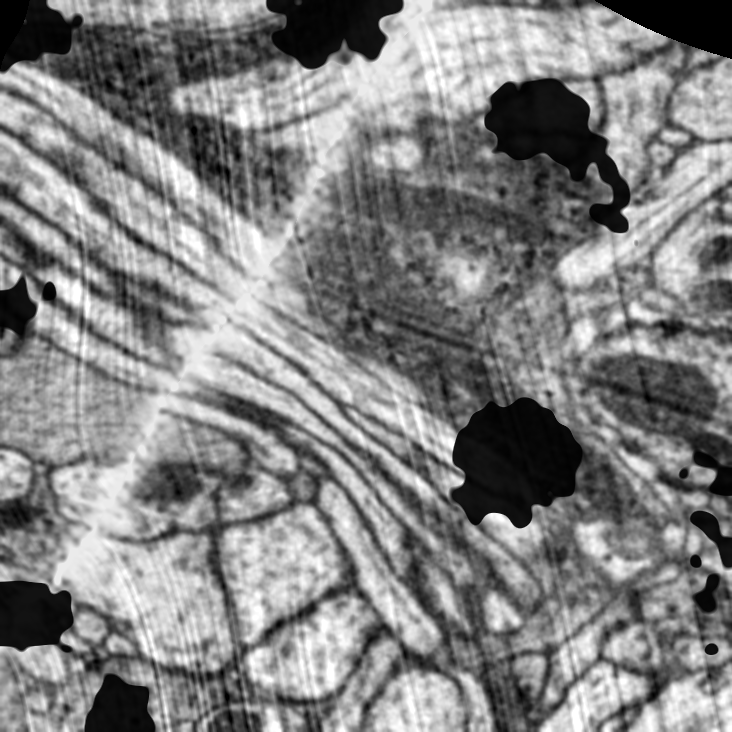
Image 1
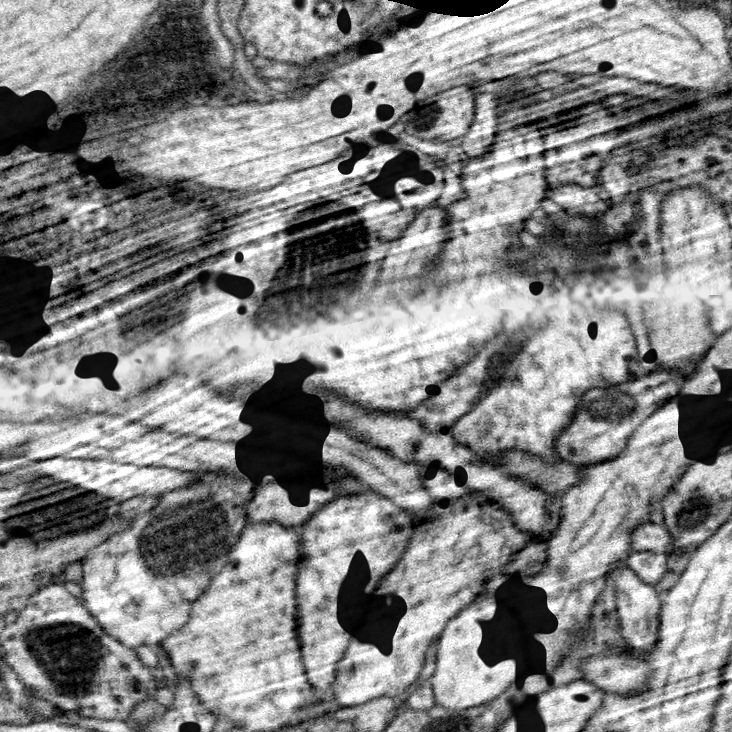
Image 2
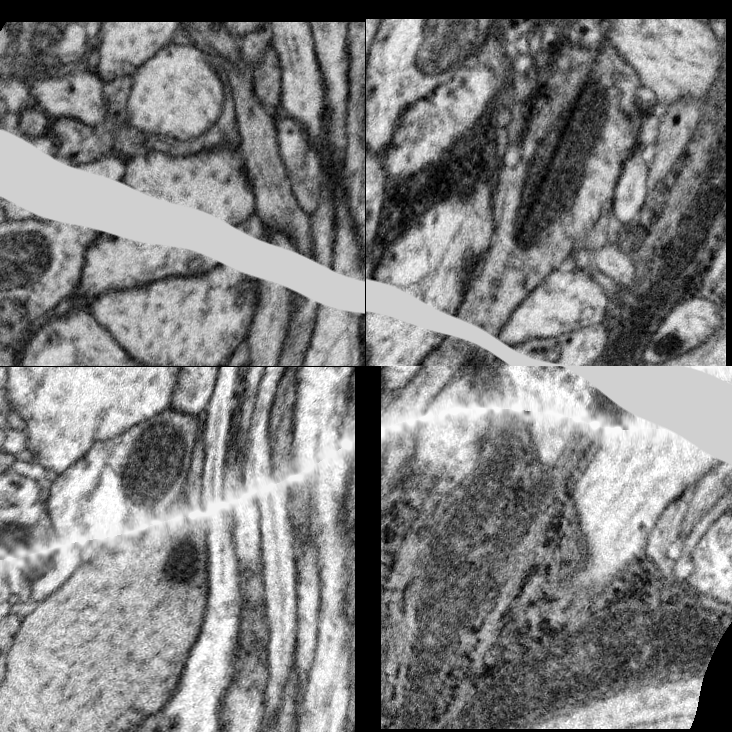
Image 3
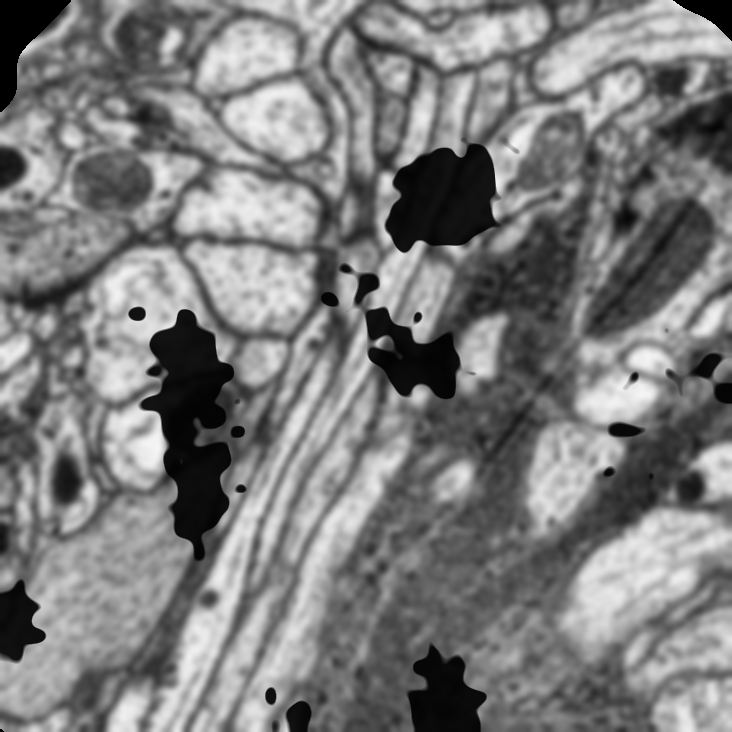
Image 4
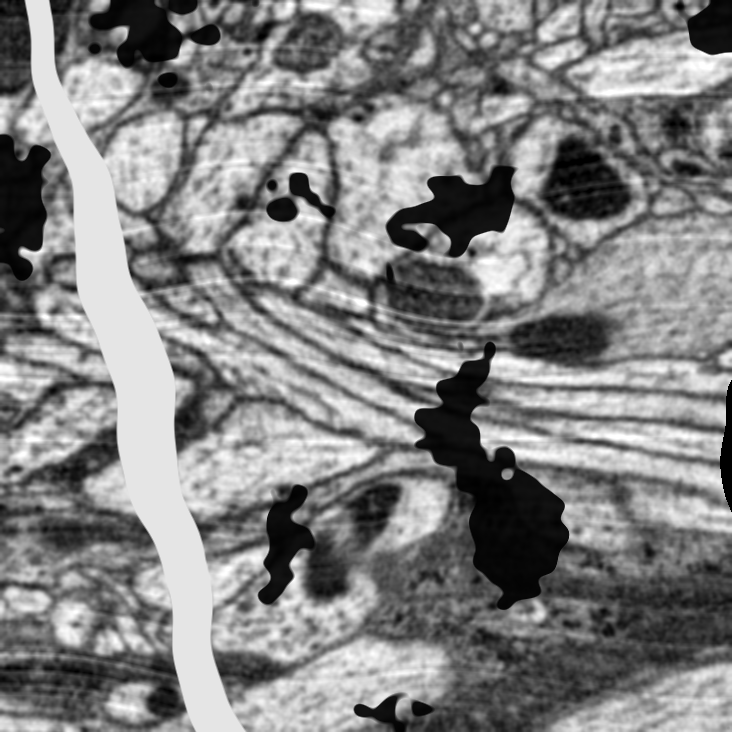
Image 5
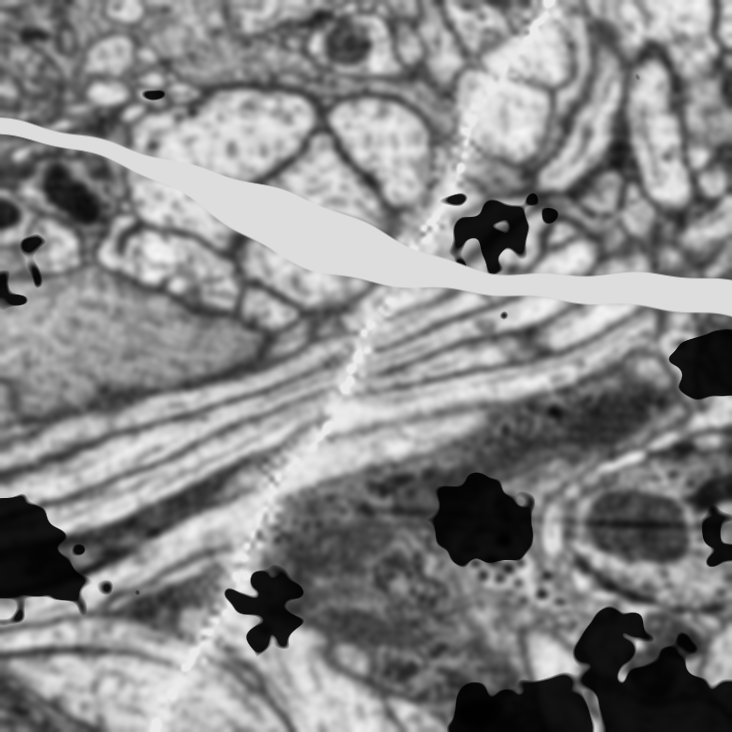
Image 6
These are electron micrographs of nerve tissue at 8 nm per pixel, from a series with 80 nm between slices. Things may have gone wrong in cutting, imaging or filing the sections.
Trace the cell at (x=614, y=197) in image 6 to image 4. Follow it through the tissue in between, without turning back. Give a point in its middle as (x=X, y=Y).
(x=392, y=114)

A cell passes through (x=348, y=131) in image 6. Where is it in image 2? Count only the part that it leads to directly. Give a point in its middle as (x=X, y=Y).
(x=452, y=554)

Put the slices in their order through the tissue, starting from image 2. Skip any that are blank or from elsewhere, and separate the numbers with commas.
2, 5, 3, 4, 1, 6

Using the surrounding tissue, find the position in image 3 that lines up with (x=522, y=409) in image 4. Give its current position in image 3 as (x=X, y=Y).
(x=469, y=354)

